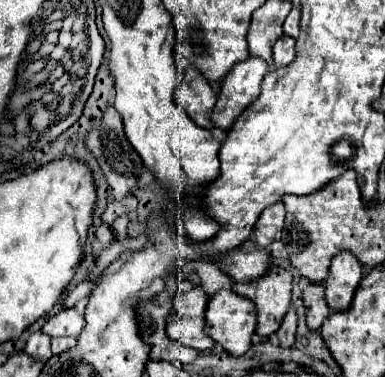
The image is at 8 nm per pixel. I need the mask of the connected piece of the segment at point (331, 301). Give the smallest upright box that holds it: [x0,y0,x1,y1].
[324,251,364,311]

